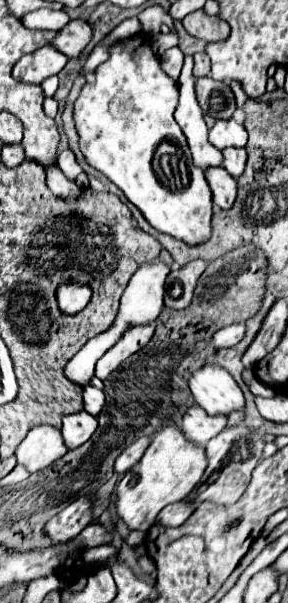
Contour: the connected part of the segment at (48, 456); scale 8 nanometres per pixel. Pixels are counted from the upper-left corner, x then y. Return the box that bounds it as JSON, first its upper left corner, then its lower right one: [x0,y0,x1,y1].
[16,425,66,473]

